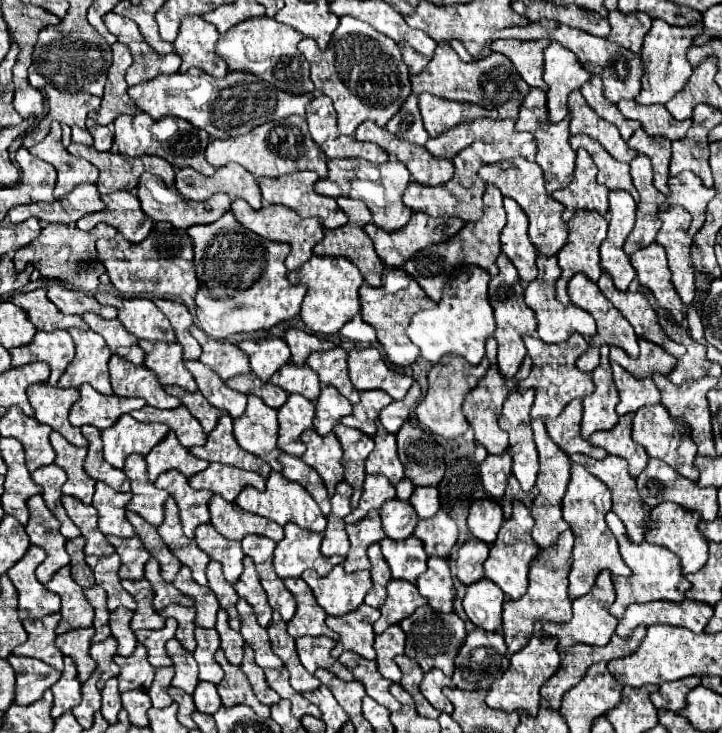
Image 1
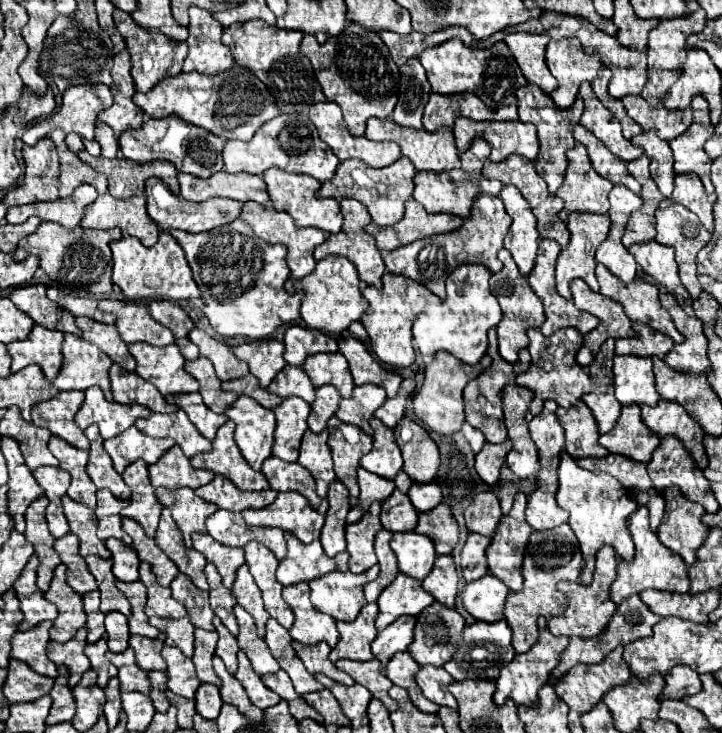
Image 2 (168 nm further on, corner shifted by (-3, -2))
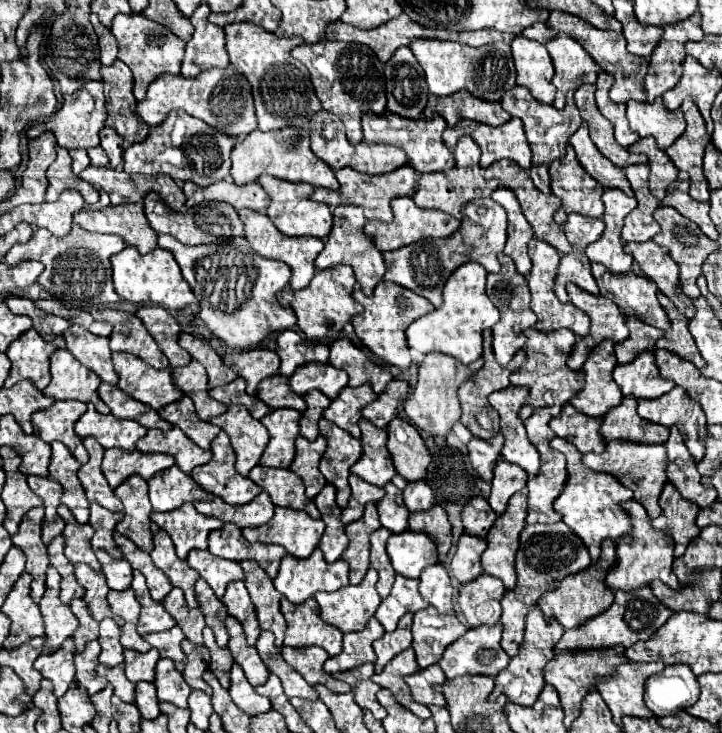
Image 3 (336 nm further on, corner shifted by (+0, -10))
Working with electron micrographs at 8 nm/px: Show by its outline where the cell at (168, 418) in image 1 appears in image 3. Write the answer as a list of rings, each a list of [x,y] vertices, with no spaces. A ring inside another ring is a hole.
[[[172,426],[166,432],[148,430],[148,434],[142,440],[138,440],[136,448],[146,454],[156,454],[156,452],[172,454],[176,458],[178,468],[186,474],[190,474],[196,466],[210,462],[212,458],[210,450],[202,450],[194,442],[190,442],[190,438],[176,426]]]

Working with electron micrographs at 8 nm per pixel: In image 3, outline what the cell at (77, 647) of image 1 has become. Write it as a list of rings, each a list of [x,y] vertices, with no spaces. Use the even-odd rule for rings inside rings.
[[[68,638],[60,650],[52,654],[42,654],[34,666],[44,674],[44,678],[52,680],[54,684],[54,694],[60,698],[66,694],[70,684],[74,682],[76,670],[74,670],[74,638]]]

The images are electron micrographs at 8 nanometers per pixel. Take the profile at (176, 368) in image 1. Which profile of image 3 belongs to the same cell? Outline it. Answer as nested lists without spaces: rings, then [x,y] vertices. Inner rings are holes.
[[[112,352],[112,362],[120,376],[118,388],[122,388],[132,398],[152,406],[154,410],[160,410],[162,406],[184,396],[182,390],[178,390],[174,384],[170,368],[154,370],[138,356],[126,352]]]

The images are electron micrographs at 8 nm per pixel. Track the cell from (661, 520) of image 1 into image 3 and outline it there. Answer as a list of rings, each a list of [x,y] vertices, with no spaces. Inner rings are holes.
[[[666,482],[664,486],[660,506],[662,516],[652,520],[652,526],[658,530],[666,530],[672,536],[676,544],[676,556],[680,556],[682,550],[690,544],[690,540],[700,534],[700,528],[696,526],[696,516],[700,508],[698,504],[684,500],[670,482]]]

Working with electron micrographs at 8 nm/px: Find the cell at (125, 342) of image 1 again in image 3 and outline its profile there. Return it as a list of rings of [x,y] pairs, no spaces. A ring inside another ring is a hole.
[[[72,324],[62,336],[66,340],[66,350],[70,350],[84,366],[94,370],[102,382],[118,384],[118,374],[110,362],[108,338],[94,336],[78,324]]]

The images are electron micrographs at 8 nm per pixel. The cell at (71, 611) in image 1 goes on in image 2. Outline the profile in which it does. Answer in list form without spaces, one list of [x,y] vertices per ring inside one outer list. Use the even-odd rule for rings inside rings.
[[[65,564],[55,568],[51,588],[45,592],[45,600],[53,602],[59,610],[59,616],[53,620],[51,640],[65,642],[75,636],[75,632],[85,626],[85,612],[81,610],[81,596],[65,582]]]

